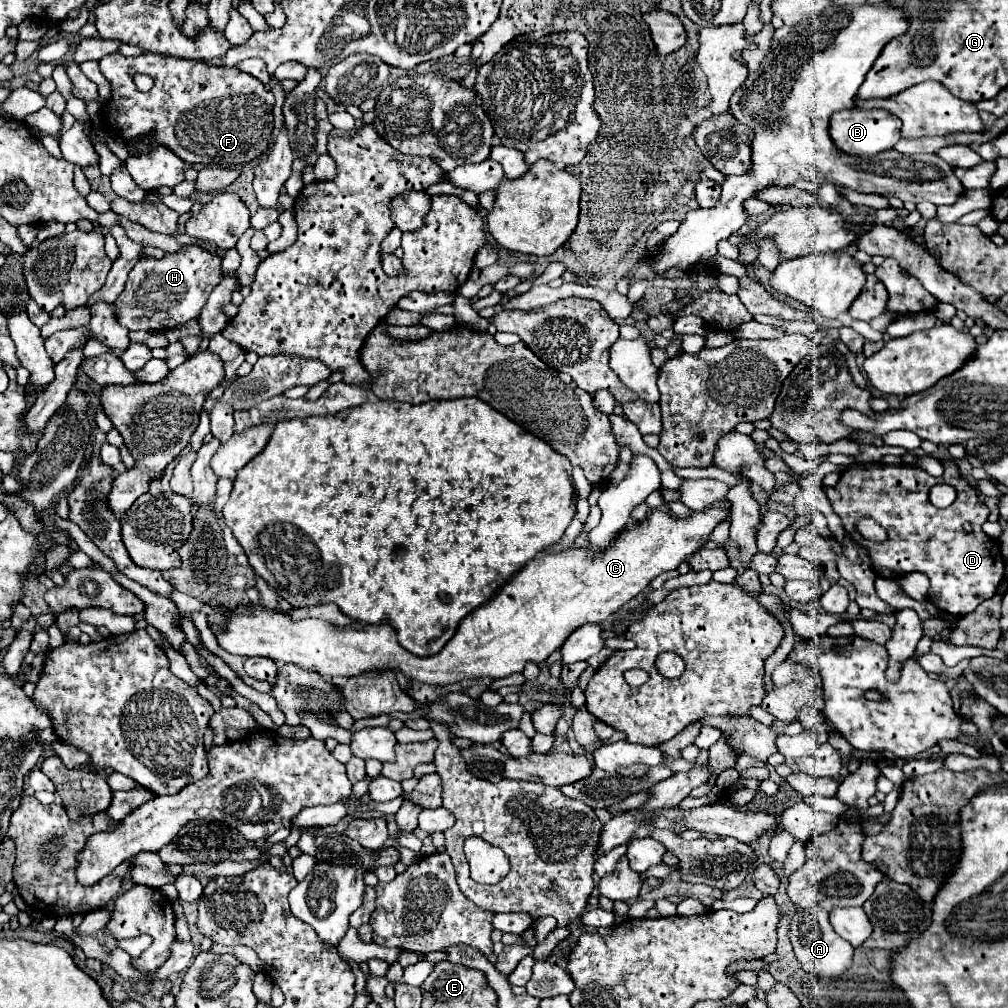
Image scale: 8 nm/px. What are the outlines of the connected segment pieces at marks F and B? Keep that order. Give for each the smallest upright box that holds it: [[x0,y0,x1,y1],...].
[[101,53,275,165],[831,109,901,157]]

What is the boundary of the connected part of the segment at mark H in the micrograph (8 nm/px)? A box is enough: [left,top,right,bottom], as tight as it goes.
[115,247,221,331]

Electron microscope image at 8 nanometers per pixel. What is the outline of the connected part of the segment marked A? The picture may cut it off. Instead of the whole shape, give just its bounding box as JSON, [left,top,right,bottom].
[789,905,853,977]

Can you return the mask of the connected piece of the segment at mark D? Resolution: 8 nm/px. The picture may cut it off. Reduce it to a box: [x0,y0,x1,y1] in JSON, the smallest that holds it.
[825,459,1005,615]

